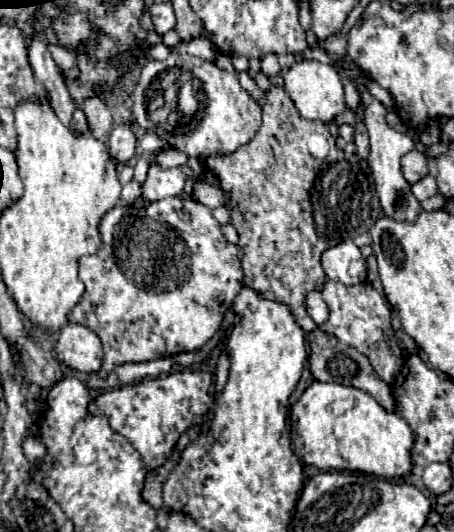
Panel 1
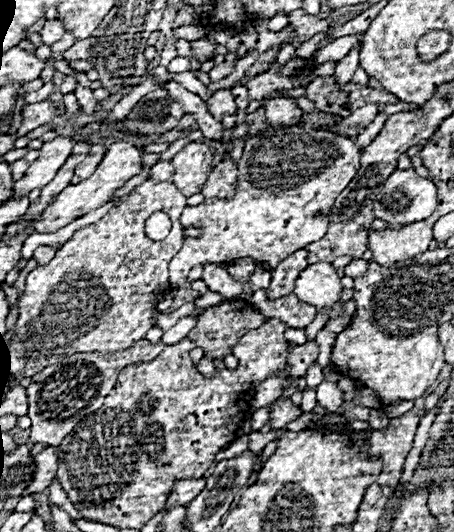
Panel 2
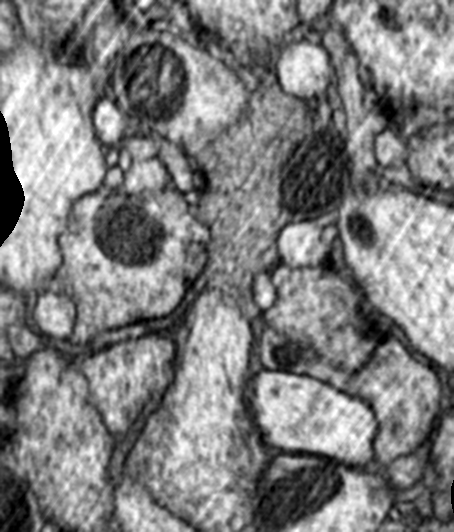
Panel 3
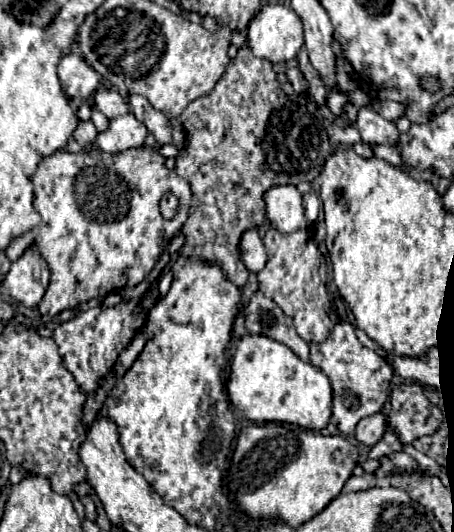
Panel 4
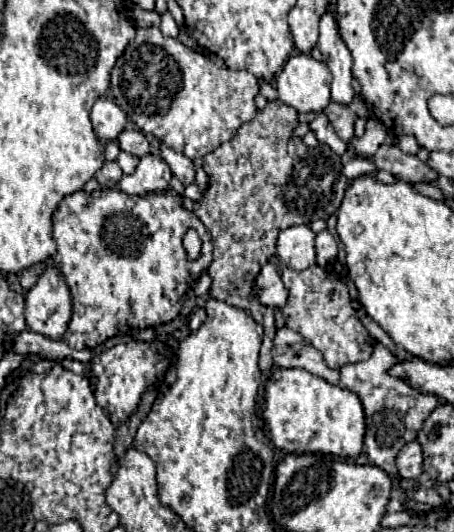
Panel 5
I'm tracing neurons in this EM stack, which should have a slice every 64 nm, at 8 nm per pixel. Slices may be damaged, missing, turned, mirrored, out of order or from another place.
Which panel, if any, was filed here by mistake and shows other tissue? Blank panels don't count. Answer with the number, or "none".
2

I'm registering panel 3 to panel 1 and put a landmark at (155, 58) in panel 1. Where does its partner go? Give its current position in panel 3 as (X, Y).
(137, 33)

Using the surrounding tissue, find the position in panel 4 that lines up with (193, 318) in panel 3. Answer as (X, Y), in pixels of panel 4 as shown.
(168, 283)

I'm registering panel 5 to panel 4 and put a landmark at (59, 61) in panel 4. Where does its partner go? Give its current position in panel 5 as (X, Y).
(93, 104)

